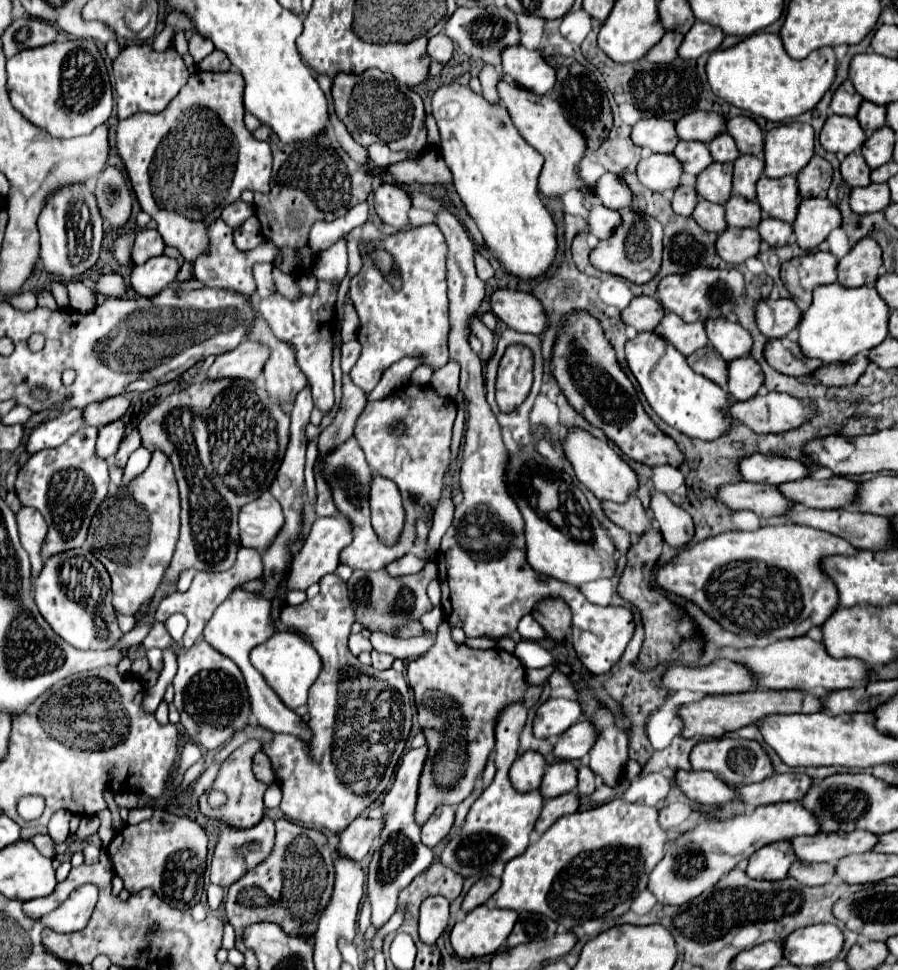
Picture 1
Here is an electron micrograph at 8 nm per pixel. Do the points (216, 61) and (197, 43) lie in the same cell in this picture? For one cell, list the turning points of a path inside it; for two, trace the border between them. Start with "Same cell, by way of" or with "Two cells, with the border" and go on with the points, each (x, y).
Two cells, with the border (197, 64), (200, 63), (202, 59), (208, 57), (208, 55), (210, 55), (210, 53), (212, 53), (212, 51), (215, 50)

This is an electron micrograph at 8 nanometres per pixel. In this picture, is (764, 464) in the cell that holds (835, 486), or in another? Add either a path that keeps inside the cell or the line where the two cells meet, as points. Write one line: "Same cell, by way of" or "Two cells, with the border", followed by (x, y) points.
Two cells, with the border (777, 486), (790, 481), (797, 481), (810, 475)

